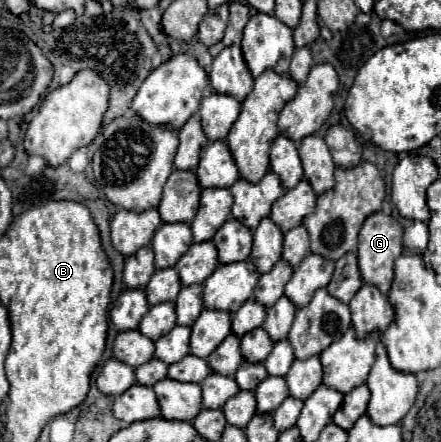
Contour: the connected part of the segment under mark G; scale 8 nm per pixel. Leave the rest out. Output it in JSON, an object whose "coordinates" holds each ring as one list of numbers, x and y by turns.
{"coordinates":[[383,212,367,216,359,232,359,270,361,278,367,284,375,284,381,292,389,292,393,280,393,260,403,252,403,228,401,224]]}

